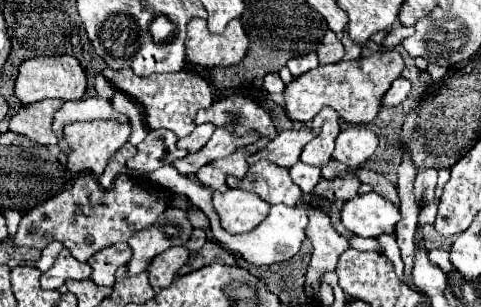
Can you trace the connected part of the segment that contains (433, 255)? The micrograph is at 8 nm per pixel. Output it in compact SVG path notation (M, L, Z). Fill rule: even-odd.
M433 249L433 251L427 251L427 255L429 255L429 261L435 263L437 267L441 267L445 273L453 271L451 261L449 261L449 251L445 251L445 249Z

